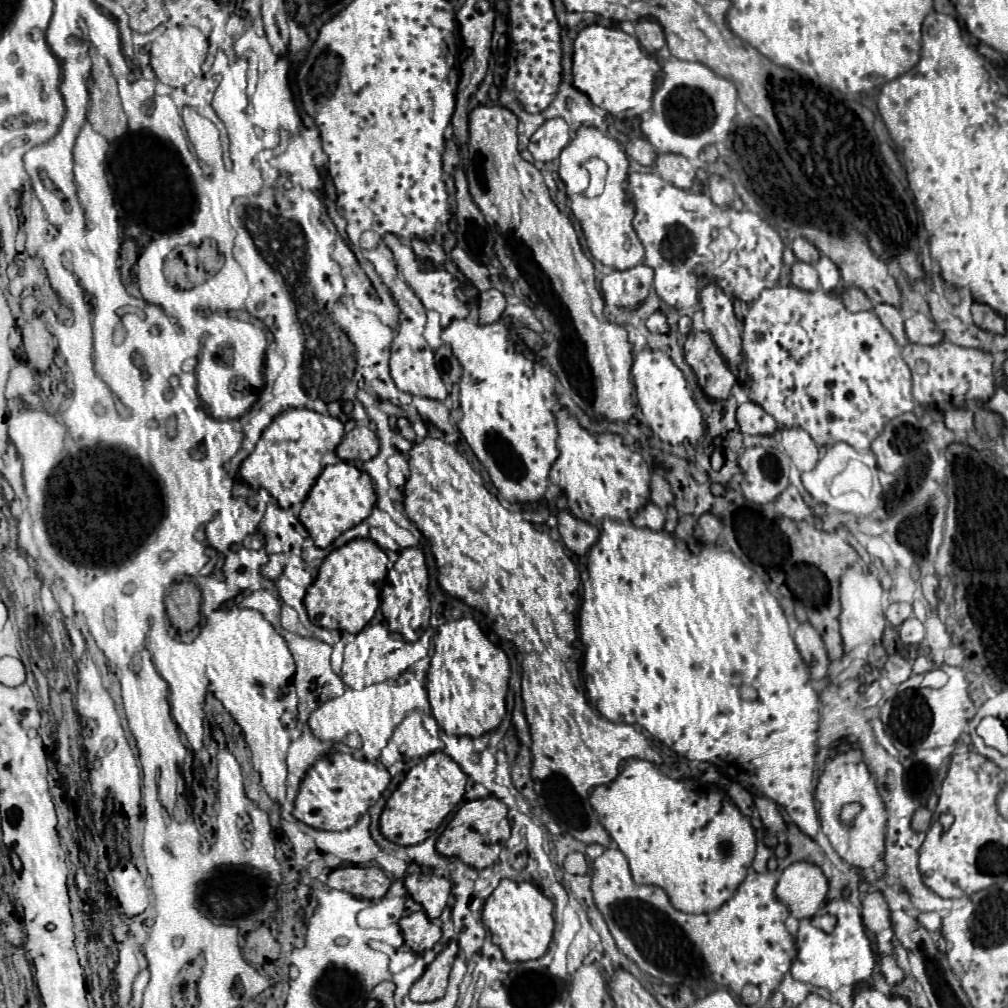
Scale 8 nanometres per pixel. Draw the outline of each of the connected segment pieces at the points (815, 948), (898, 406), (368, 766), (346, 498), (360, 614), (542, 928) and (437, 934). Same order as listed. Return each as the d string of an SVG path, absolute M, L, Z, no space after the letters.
M834 899L818 911L818 915L824 915L824 913L832 913L838 917L836 929L830 935L826 935L812 925L812 919L800 921L800 929L796 935L798 957L790 969L792 977L804 983L810 983L814 987L826 987L830 991L836 991L842 985L856 985L860 981L870 979L878 965L878 951L862 923L860 909L854 907L850 901Z
M776 285L770 289L764 289L754 301L744 303L744 317L742 317L742 357L746 363L748 379L750 383L746 385L746 397L750 403L760 405L768 415L776 419L780 427L800 427L804 429L816 445L820 447L830 447L840 441L852 445L858 451L868 451L870 443L880 435L884 425L892 421L894 417L908 413L914 409L914 399L912 399L912 377L908 365L902 361L902 347L890 337L890 331L878 321L878 315L874 311L860 311L860 313L850 313L842 299L838 295L826 293L822 289L816 291L802 291L794 285Z
M334 753L320 757L302 779L294 817L314 829L322 831L346 831L382 797L390 783L390 773L380 763L358 761L348 753Z
M338 461L336 465L324 467L320 477L316 479L308 499L304 501L304 507L298 515L310 537L314 539L316 547L324 549L328 547L336 537L340 537L344 531L352 529L354 525L362 523L370 517L372 509L376 505L376 491L370 475L366 471L360 471L352 463Z
M354 539L340 549L334 549L322 563L316 581L310 585L304 605L312 623L324 629L340 629L360 633L380 607L380 591L388 575L386 553L370 539Z
M502 879L494 893L486 899L482 921L488 927L492 941L502 949L506 961L530 961L542 957L554 933L554 903L530 881Z
M416 911L408 917L402 917L400 929L406 945L418 955L432 949L442 937L442 927L438 927L424 911Z

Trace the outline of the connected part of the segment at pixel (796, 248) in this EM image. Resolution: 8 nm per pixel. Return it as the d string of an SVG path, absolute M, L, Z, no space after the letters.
M796 237L796 239L792 241L792 251L794 251L794 255L796 255L800 261L806 261L806 263L810 263L810 265L814 265L814 263L818 261L818 257L820 257L818 249L816 249L808 239L804 239L804 237Z

